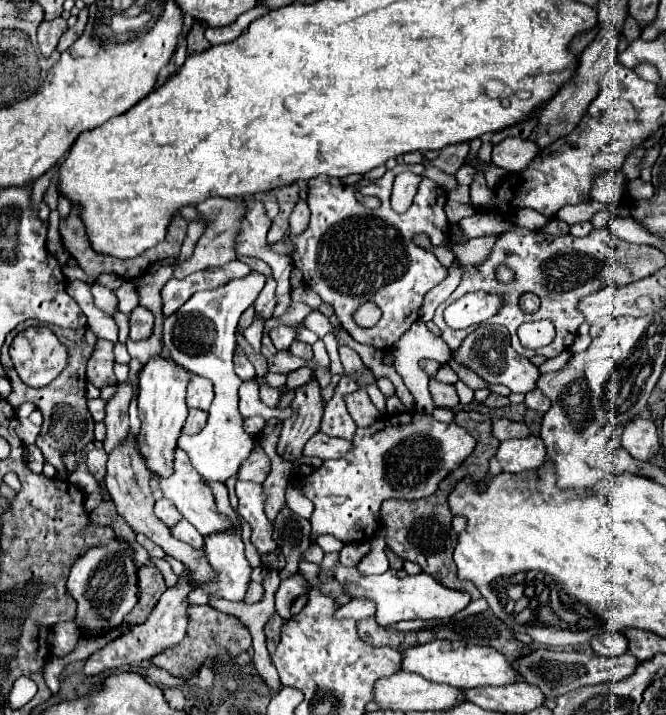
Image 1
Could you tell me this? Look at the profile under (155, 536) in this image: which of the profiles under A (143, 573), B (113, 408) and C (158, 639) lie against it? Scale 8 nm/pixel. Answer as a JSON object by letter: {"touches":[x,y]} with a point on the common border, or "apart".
{"A":"apart","B":{"touches":[119,444]},"C":{"touches":[189,573]}}

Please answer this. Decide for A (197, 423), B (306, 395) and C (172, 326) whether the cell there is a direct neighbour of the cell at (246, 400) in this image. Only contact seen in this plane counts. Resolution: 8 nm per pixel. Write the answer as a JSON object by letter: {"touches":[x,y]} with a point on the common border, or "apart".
{"A":"apart","B":{"touches":[291,415]},"C":{"touches":[238,400]}}

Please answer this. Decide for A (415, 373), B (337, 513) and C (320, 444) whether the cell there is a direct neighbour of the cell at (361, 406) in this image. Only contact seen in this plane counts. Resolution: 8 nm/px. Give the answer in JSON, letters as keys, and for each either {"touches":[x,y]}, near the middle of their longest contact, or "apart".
{"A":"apart","B":{"touches":[370,424]},"C":"apart"}

